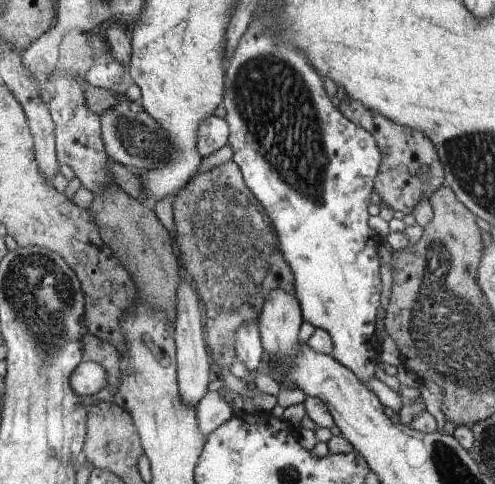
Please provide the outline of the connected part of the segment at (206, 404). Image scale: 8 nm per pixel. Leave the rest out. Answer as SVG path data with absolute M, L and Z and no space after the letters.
M224 389L209 391L196 408L200 429L207 438L214 430L217 430L219 426L235 415L233 406L231 406L230 394Z

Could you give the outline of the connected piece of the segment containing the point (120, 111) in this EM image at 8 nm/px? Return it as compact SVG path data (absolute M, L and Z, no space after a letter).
M121 98L117 106L102 116L102 137L111 160L135 166L143 172L162 167L176 154L171 146L170 134L146 111L143 104L123 101Z

